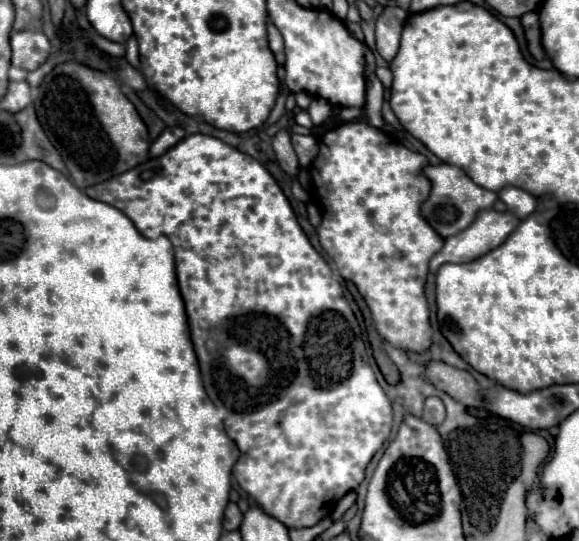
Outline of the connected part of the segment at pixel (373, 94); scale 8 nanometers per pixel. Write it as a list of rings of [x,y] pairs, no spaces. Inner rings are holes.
[[[366,46],[366,84],[368,84],[368,90],[366,90],[366,106],[364,106],[364,112],[366,112],[366,118],[372,126],[376,128],[382,128],[384,126],[384,120],[382,120],[382,100],[384,100],[384,86],[382,82],[378,80],[376,76],[376,60],[374,60],[374,54],[372,50]]]

